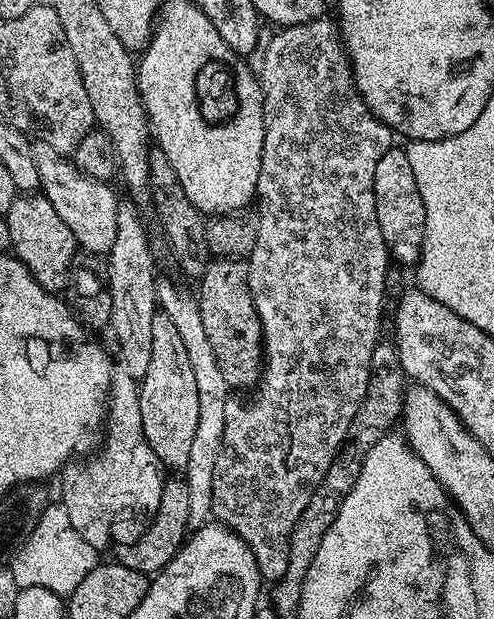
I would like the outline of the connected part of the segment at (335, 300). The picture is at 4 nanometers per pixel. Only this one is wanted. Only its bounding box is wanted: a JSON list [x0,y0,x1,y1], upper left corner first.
[211,18,394,582]

